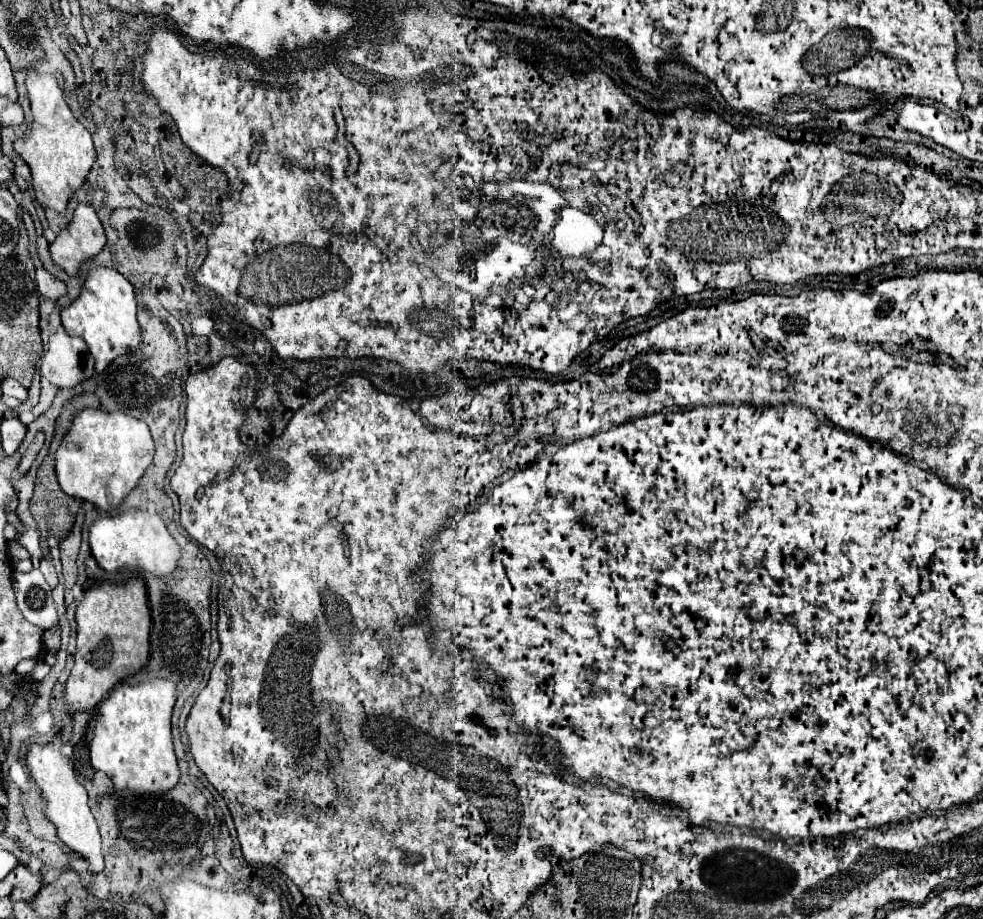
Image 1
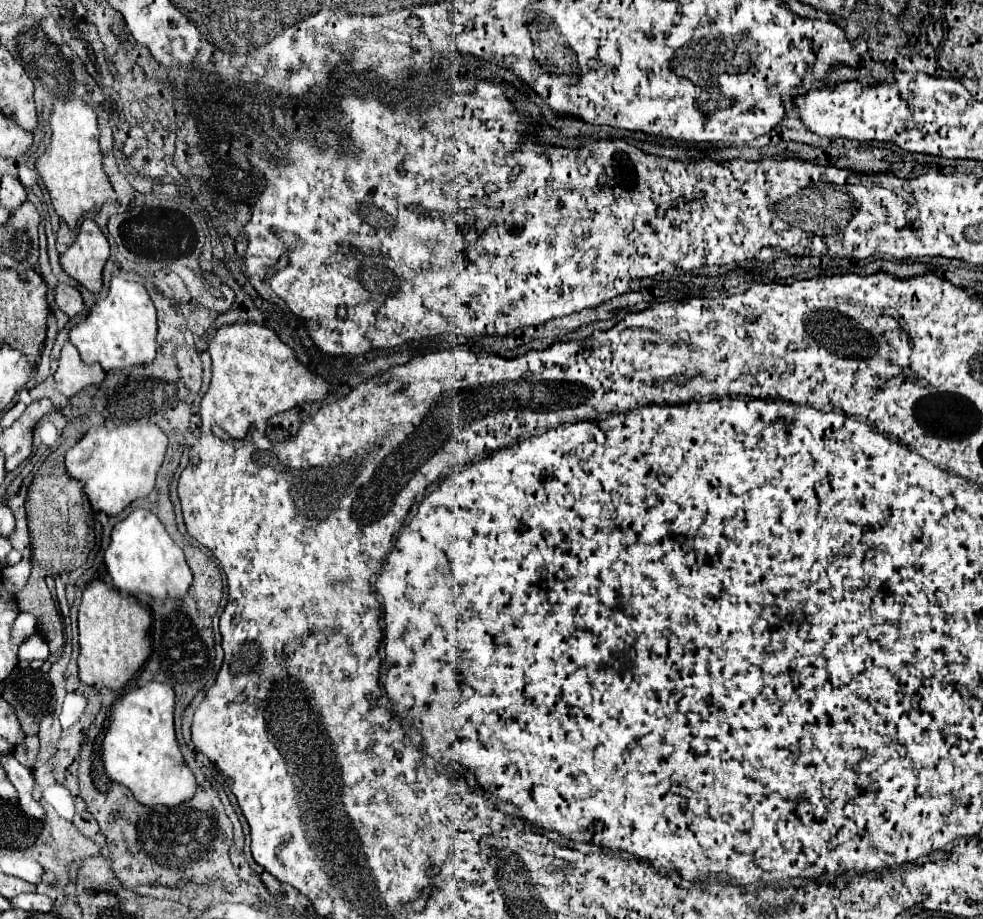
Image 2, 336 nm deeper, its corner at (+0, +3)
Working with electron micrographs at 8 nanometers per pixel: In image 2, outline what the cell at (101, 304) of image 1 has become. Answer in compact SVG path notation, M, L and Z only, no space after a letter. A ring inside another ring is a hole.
M112 278L108 296L104 300L96 302L90 310L90 316L70 330L70 342L78 348L82 360L86 364L98 362L104 370L124 370L124 368L146 364L146 362L154 360L154 356L156 356L156 330L158 330L156 308L152 304L146 288L140 282L128 282L124 278Z

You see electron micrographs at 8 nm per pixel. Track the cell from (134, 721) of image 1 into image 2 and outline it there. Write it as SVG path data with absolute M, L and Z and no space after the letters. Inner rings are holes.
M148 682L128 690L112 708L112 722L102 744L104 768L110 780L130 788L144 806L178 806L196 792L194 774L184 762L174 736L174 690L168 684Z

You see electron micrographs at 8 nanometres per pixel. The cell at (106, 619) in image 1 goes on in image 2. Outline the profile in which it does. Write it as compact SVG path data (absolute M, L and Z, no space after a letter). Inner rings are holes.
M92 580L82 596L78 610L80 624L80 656L78 678L88 686L106 686L120 690L150 656L148 628L152 624L150 614L132 598L112 590L102 580Z

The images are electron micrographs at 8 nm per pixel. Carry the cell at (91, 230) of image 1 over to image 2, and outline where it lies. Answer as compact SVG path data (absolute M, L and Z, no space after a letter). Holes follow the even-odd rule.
M86 218L80 226L76 242L60 256L60 264L62 270L70 274L70 278L98 294L102 290L102 270L108 256L110 246L106 236L92 218Z

